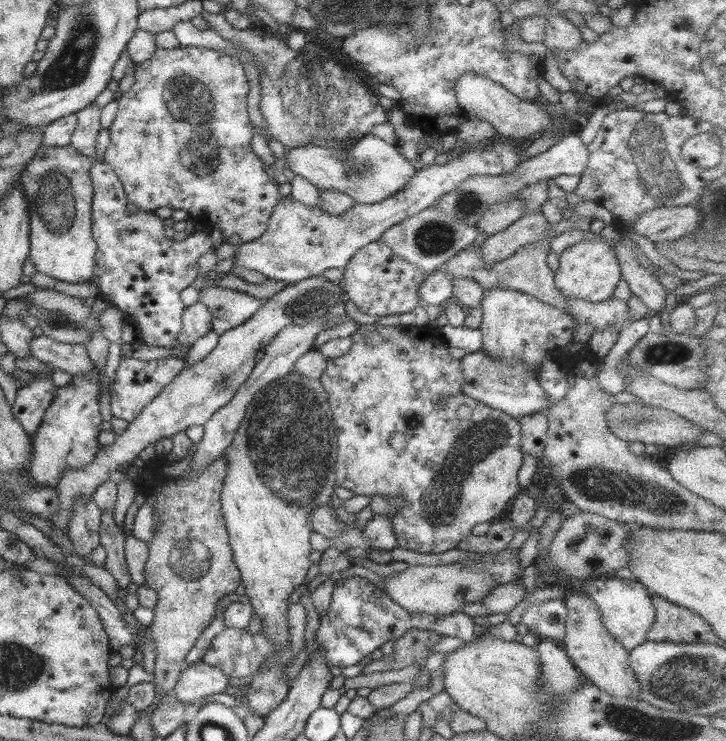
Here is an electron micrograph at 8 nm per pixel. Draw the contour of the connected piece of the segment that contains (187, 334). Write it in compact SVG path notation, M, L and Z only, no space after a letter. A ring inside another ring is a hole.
M197 304L187 307L182 316L182 331L178 332L180 345L192 346L200 336L213 330L212 316L206 306Z

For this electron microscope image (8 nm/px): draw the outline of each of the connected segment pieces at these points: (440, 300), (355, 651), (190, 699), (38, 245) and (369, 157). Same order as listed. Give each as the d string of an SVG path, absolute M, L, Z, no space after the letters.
M443 270L433 271L421 283L420 300L425 306L443 307L453 298L453 275Z
M357 575L335 582L330 607L319 617L321 621L316 632L317 646L324 650L324 662L328 666L341 669L362 664L366 657L376 648L380 648L384 642L396 640L414 627L436 631L442 636L456 637L465 642L476 638L473 616L464 613L435 616L408 612L378 586Z
M199 661L185 665L172 692L180 702L202 706L207 696L224 692L230 679L220 668Z
M72 145L40 146L20 174L19 182L23 185L28 199L30 214L30 260L36 267L36 273L45 274L62 282L62 288L68 283L87 283L91 280L95 268L97 243L92 232L93 190L90 168L93 157L80 154Z
M371 132L349 148L322 148L314 144L286 149L285 157L276 160L279 170L292 170L319 191L336 191L351 196L356 203L374 204L394 196L416 176L414 162L406 160L397 145L388 144Z

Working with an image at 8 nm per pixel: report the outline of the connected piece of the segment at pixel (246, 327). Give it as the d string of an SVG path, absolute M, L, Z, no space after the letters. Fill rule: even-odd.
M322 276L300 280L298 283L287 285L274 297L267 299L262 308L247 322L224 332L216 347L204 359L189 368L183 368L180 375L144 407L127 428L116 436L111 445L99 448L96 458L90 464L78 469L68 467L62 471L56 486L60 506L50 520L53 527L62 531L65 529L64 533L66 533L74 499L78 497L90 499L96 487L106 479L110 479L112 471L119 470L121 465L132 465L140 456L140 451L148 445L155 445L156 441L164 437L172 438L174 434L186 431L194 424L204 426L216 411L232 400L238 388L247 382L258 362L256 358L258 351L260 348L266 348L280 330L292 324L307 326L310 321L322 321L334 306L342 304L344 300L345 296L340 284L330 282Z

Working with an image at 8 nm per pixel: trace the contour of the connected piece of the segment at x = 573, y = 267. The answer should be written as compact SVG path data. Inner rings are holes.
M584 240L566 248L559 256L560 268L555 273L556 289L565 297L600 303L613 297L621 280L621 269L615 250L606 240Z

